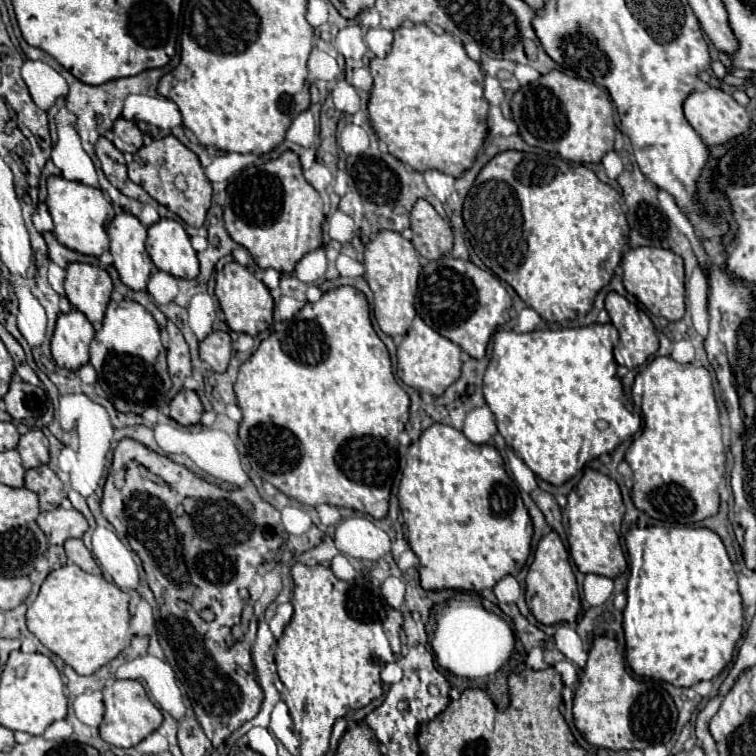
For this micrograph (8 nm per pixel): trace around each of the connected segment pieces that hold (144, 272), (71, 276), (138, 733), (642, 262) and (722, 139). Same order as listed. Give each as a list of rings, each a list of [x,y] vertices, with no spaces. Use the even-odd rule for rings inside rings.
[[[120,213],[112,219],[108,227],[110,253],[114,257],[114,267],[126,287],[132,291],[144,291],[154,271],[154,263],[146,253],[146,229],[130,213]]]
[[[70,263],[66,267],[64,289],[74,309],[84,313],[90,323],[102,323],[112,295],[112,279],[104,269],[86,263]]]
[[[110,679],[104,687],[104,721],[100,723],[100,737],[114,747],[134,747],[144,737],[154,733],[162,725],[162,711],[148,699],[140,681],[118,681]]]
[[[638,247],[624,253],[622,269],[622,283],[626,291],[634,295],[652,315],[664,317],[668,321],[680,321],[684,317],[685,272],[680,255],[658,247]]]
[[[706,87],[704,91],[698,91],[698,89],[692,91],[684,99],[684,115],[686,115],[688,123],[694,127],[694,131],[698,135],[702,135],[708,145],[726,143],[728,139],[740,135],[742,131],[746,131],[750,127],[750,115],[746,113],[746,109],[742,105],[738,105],[730,93],[726,93],[718,87]]]

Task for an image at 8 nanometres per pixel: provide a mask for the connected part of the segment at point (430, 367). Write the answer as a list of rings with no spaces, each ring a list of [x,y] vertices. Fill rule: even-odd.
[[[420,317],[414,319],[412,327],[404,335],[402,343],[398,345],[398,365],[396,375],[418,393],[430,393],[432,397],[444,395],[444,391],[460,377],[462,371],[462,359],[460,359],[460,347],[452,343],[450,339],[442,337],[434,329],[430,329]]]

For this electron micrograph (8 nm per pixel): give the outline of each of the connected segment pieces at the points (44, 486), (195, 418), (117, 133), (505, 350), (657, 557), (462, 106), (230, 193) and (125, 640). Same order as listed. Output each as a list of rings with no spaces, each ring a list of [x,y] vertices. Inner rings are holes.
[[[40,465],[36,469],[26,471],[26,487],[34,491],[40,499],[40,511],[52,511],[64,499],[62,481],[48,465]]]
[[[182,389],[172,401],[170,401],[170,417],[184,427],[200,423],[200,417],[204,413],[204,407],[198,399],[198,395],[190,389]]]
[[[122,117],[116,119],[112,133],[114,133],[112,143],[122,153],[132,153],[134,155],[142,147],[142,131],[136,127],[134,121],[126,121]]]
[[[612,323],[588,325],[588,327],[578,327],[578,329],[536,329],[532,333],[514,333],[514,331],[496,331],[494,335],[494,351],[492,351],[492,359],[490,365],[484,373],[484,399],[486,405],[490,407],[490,411],[496,415],[496,425],[502,437],[506,437],[506,443],[514,449],[514,453],[544,481],[552,483],[552,485],[562,485],[564,481],[572,479],[576,473],[582,471],[582,467],[604,455],[604,453],[612,453],[622,441],[630,439],[632,435],[636,435],[640,431],[640,417],[634,411],[628,411],[624,405],[624,391],[622,391],[622,383],[620,377],[616,373],[616,361],[614,359],[613,350],[619,342],[618,330]]]
[[[633,527],[625,535],[630,576],[624,609],[625,658],[640,677],[692,687],[720,675],[742,637],[738,577],[720,537],[704,527]]]
[[[426,25],[400,27],[394,31],[392,51],[384,59],[372,59],[370,71],[374,87],[370,91],[368,111],[376,135],[388,141],[388,151],[414,171],[436,169],[446,175],[458,177],[464,169],[472,167],[478,149],[484,145],[488,133],[488,109],[490,103],[484,99],[484,73],[476,61],[472,61],[462,43],[444,33],[434,35]]]
[[[292,151],[282,153],[274,161],[268,161],[268,163],[256,165],[256,167],[248,167],[228,181],[226,201],[224,201],[226,231],[236,243],[244,245],[250,251],[252,259],[262,269],[276,269],[278,273],[292,273],[296,263],[304,255],[308,255],[308,251],[316,251],[324,245],[322,221],[324,221],[322,199],[320,199],[318,191],[304,179],[298,155]]]
[[[68,563],[46,577],[36,601],[28,607],[26,623],[40,643],[76,673],[92,675],[128,647],[132,639],[128,603],[130,597],[120,587]]]

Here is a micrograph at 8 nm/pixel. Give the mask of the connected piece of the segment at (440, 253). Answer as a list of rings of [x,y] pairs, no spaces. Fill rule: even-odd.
[[[418,199],[410,211],[411,226],[401,234],[415,247],[416,251],[432,261],[440,259],[452,249],[452,227],[436,213],[436,209],[426,201]]]

